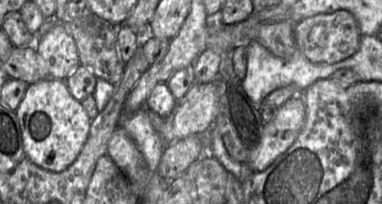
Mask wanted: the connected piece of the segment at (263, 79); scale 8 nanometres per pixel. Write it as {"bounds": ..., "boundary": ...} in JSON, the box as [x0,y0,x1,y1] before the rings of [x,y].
{"bounds":[242,41,340,105],"boundary":[[[252,41],[246,47],[247,72],[242,81],[242,86],[253,102],[262,105],[263,100],[274,90],[285,87],[295,86],[300,91],[305,91],[318,80],[330,79],[333,73],[339,69],[340,62],[334,64],[313,63],[309,61],[297,48],[287,59],[283,59],[272,54],[258,41]]]}

